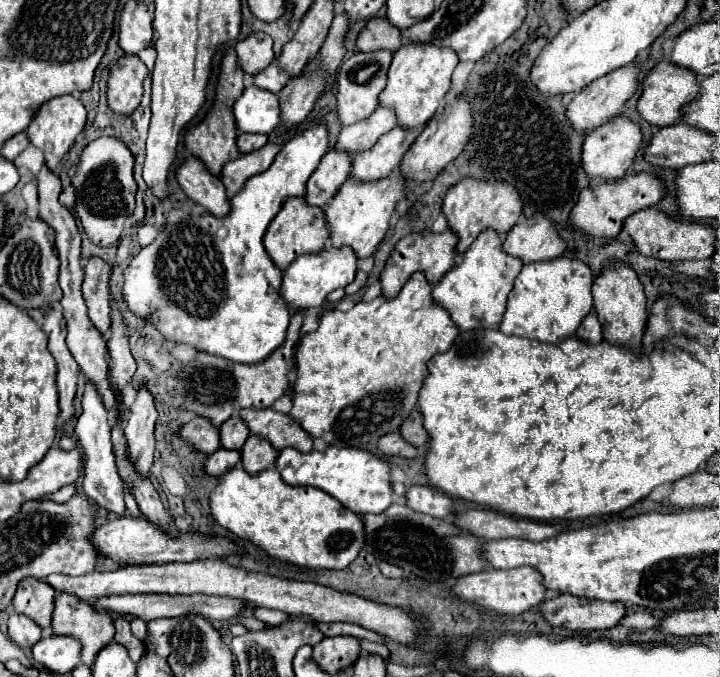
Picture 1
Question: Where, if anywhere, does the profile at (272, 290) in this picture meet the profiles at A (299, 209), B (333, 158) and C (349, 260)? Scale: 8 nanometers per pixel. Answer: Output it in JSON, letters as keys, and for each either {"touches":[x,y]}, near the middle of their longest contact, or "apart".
{"A":{"touches":[266,230]},"B":{"touches":[315,169]},"C":{"touches":[281,295]}}

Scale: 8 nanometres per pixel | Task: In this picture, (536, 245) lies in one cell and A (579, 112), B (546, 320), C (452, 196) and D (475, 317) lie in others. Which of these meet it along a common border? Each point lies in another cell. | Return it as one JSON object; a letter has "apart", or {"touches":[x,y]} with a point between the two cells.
{"A":"apart","B":{"touches":[543,260]},"C":{"touches":[512,226]},"D":{"touches":[509,253]}}

